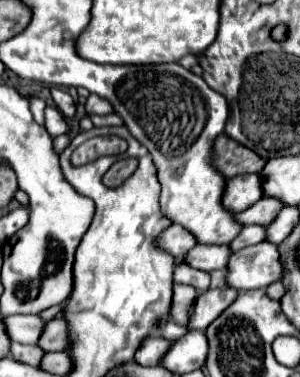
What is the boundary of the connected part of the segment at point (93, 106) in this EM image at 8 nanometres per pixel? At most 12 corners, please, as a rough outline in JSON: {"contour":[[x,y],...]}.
{"contour":[[90,95],[86,101],[86,111],[108,115],[112,105],[98,95]]}

